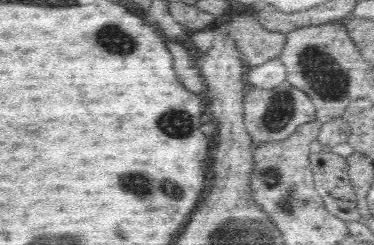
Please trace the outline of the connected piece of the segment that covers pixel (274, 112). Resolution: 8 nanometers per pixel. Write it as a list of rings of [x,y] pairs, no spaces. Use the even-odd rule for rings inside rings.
[[[288,81],[274,89],[249,86],[243,97],[243,120],[254,144],[282,141],[290,137],[299,125],[316,120],[316,108],[309,95]]]

